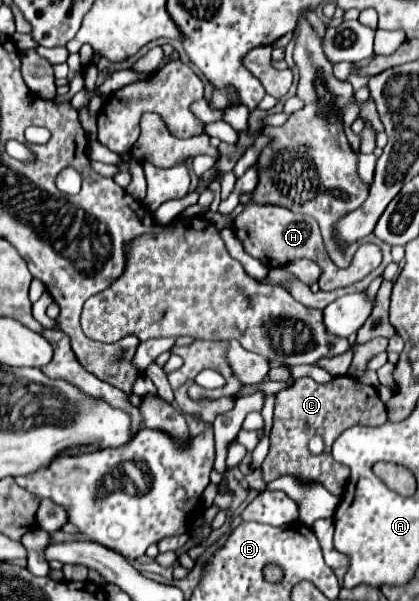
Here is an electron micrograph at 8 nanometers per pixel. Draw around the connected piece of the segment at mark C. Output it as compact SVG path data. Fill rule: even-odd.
M337 376L331 382L319 384L313 378L299 378L295 386L277 392L275 396L275 416L269 436L269 454L263 464L265 484L277 480L279 476L295 476L299 482L319 482L331 494L341 494L349 480L349 468L335 462L331 456L333 442L343 430L351 426L381 426L387 422L385 404L373 386L365 386L349 376ZM311 436L321 436L325 442L323 454L315 456L309 452L307 442Z

